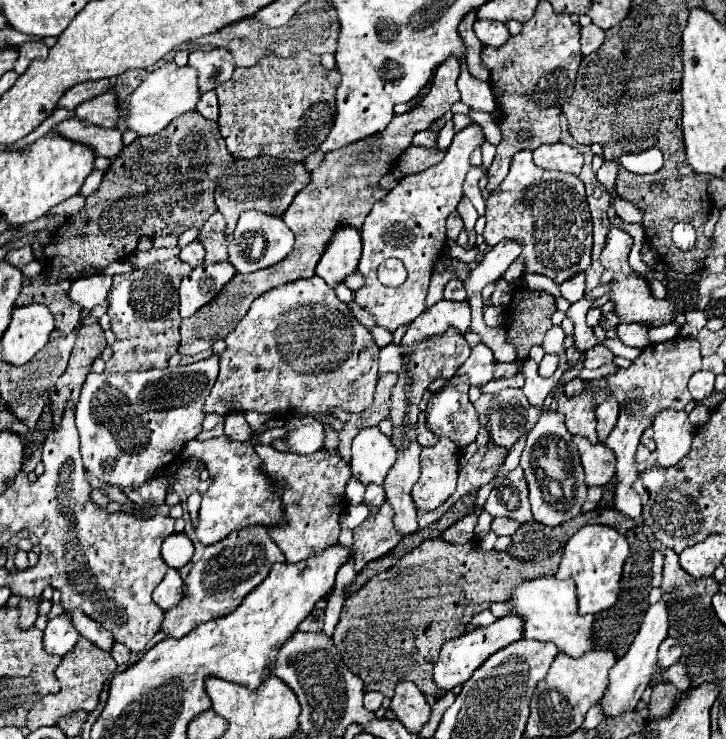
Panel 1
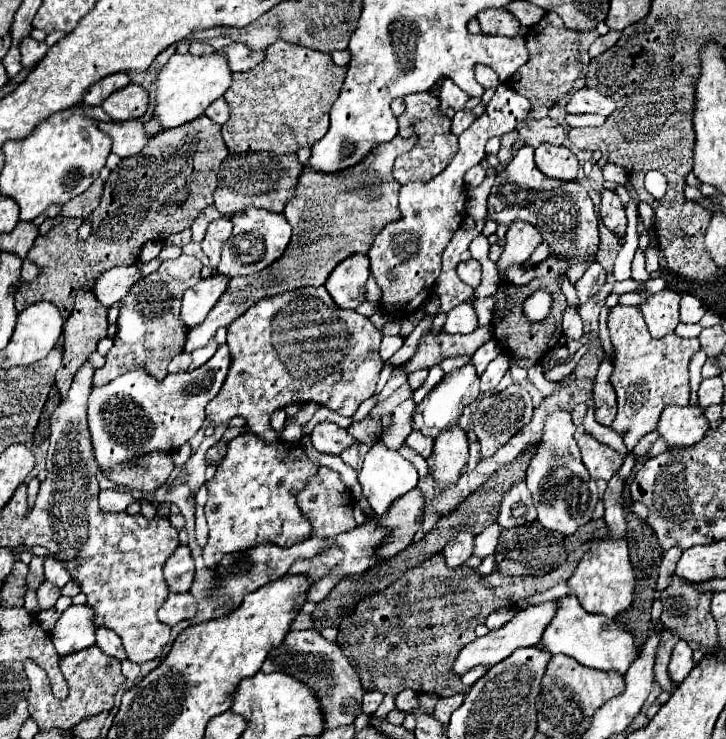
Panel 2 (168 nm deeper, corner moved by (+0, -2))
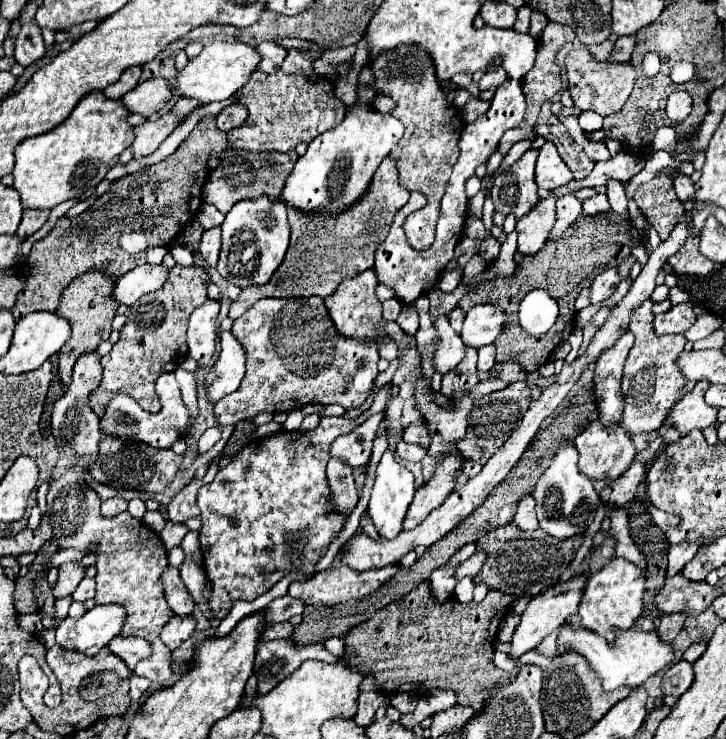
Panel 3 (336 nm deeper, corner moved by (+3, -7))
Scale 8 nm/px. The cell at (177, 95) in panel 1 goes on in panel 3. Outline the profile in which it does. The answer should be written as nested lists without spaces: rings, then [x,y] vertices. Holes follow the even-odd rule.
[[[210,42],[194,60],[188,60],[188,64],[178,70],[174,90],[182,98],[196,100],[198,106],[206,106],[214,100],[228,100],[230,96],[234,96],[236,90],[240,90],[248,82],[258,62],[258,52],[244,42]]]

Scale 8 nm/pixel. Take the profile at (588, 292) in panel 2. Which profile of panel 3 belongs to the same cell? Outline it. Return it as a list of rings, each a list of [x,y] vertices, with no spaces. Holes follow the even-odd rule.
[[[608,268],[602,274],[598,274],[590,284],[590,304],[606,302],[616,292],[618,282],[620,282],[620,276],[616,268]]]

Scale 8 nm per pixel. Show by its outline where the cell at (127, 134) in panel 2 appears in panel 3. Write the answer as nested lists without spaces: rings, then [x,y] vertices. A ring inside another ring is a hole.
[[[164,114],[156,122],[146,120],[144,124],[134,128],[134,142],[130,144],[134,158],[150,156],[158,150],[158,146],[168,138],[168,134],[182,122],[182,118],[174,114]]]

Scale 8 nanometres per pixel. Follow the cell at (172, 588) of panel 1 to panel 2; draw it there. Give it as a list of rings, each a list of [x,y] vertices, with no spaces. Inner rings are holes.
[[[191,593],[169,595],[169,599],[159,609],[159,621],[173,627],[185,619],[193,619],[195,613],[197,613],[197,603]]]

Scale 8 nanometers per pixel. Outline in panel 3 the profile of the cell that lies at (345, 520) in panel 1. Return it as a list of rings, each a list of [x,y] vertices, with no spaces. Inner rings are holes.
[[[386,450],[384,456],[380,458],[378,466],[376,466],[376,478],[374,478],[374,486],[372,486],[372,494],[370,494],[370,502],[368,502],[368,514],[370,514],[380,536],[394,538],[394,536],[400,534],[402,520],[406,516],[406,510],[408,510],[412,498],[414,498],[414,476],[412,476],[412,472],[406,466],[402,466],[400,462],[396,462],[392,452]]]

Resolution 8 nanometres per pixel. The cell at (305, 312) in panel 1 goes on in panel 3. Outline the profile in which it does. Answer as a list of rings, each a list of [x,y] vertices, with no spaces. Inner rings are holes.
[[[264,298],[256,302],[248,312],[234,320],[232,334],[244,346],[246,374],[238,390],[224,396],[214,406],[214,418],[218,424],[228,426],[240,420],[248,420],[260,412],[290,412],[306,404],[340,404],[344,410],[358,408],[370,396],[374,380],[378,376],[378,350],[372,340],[348,340],[336,332],[332,318],[324,306],[324,298]]]

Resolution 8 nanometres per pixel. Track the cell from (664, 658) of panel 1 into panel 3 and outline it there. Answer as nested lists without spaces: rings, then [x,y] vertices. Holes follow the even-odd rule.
[[[680,660],[676,664],[672,664],[666,674],[662,676],[662,692],[664,694],[672,694],[672,696],[682,696],[690,684],[694,680],[694,672],[692,672],[692,664],[688,664],[686,660]]]

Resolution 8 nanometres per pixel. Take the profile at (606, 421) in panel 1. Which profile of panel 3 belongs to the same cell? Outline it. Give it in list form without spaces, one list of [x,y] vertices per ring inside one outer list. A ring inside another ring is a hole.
[[[626,330],[620,340],[602,352],[602,356],[596,360],[594,370],[594,396],[598,406],[598,420],[604,426],[616,424],[624,410],[624,400],[620,392],[620,380],[622,380],[622,366],[626,362],[626,356],[634,344],[634,336],[630,330]]]

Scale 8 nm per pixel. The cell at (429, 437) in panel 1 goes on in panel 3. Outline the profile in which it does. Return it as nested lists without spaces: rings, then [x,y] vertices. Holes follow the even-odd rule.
[[[398,442],[398,456],[408,460],[408,462],[420,462],[426,456],[426,448],[420,448],[420,444],[408,444],[408,442]]]

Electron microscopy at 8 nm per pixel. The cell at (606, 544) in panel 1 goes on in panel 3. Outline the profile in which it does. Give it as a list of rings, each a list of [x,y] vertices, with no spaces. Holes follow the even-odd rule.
[[[612,558],[604,568],[600,568],[596,574],[590,574],[582,592],[582,600],[578,604],[578,616],[580,624],[584,628],[590,628],[592,632],[598,632],[600,636],[606,636],[608,642],[614,640],[612,630],[628,630],[634,620],[642,612],[642,594],[644,594],[644,572],[636,564],[624,560],[624,558]]]

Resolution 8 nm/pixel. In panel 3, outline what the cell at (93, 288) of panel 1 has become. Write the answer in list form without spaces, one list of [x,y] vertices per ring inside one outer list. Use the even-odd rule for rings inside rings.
[[[150,264],[136,266],[134,270],[126,272],[116,280],[112,296],[118,304],[134,304],[142,294],[154,292],[156,288],[160,288],[166,276],[168,276],[168,270],[164,270],[162,266],[150,266]]]

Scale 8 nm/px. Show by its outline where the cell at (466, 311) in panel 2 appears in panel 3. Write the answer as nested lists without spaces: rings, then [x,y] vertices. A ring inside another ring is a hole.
[[[482,304],[468,310],[464,318],[464,326],[460,332],[460,338],[466,346],[482,348],[486,344],[492,344],[496,336],[502,332],[506,324],[506,318],[500,308]]]

